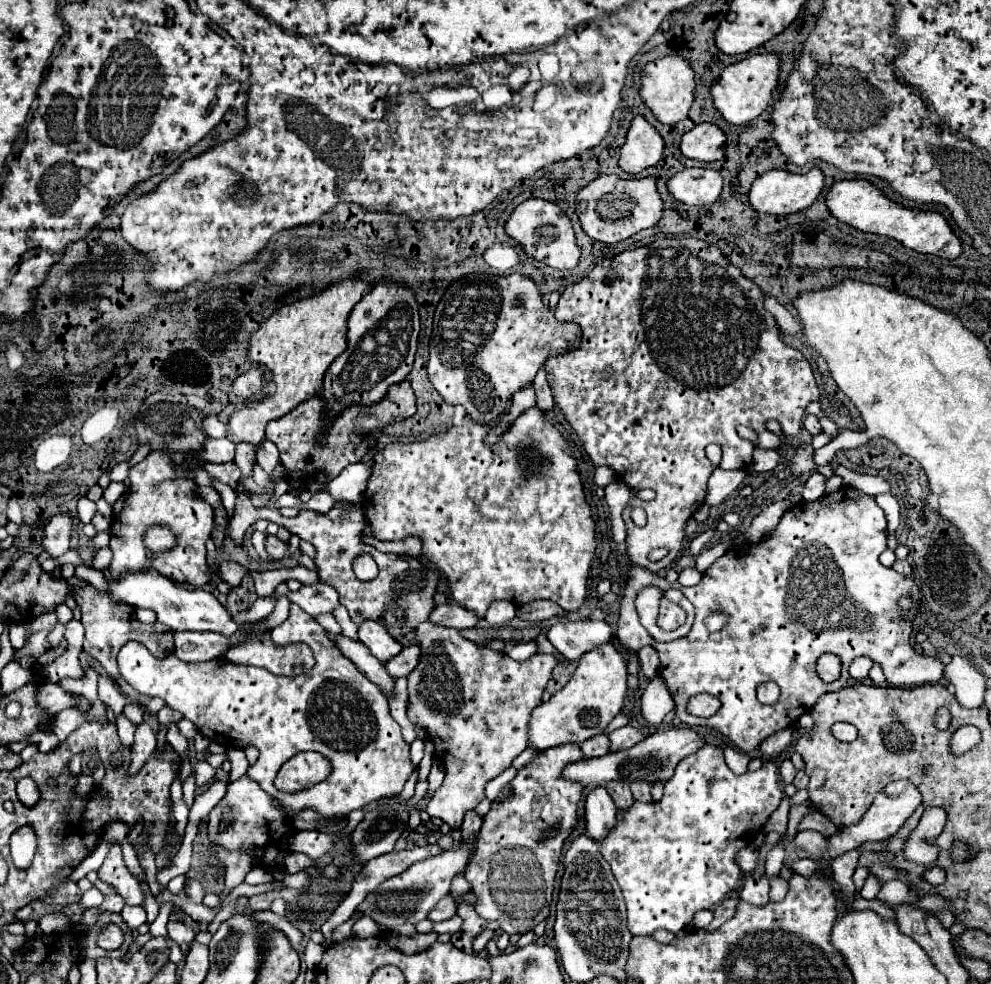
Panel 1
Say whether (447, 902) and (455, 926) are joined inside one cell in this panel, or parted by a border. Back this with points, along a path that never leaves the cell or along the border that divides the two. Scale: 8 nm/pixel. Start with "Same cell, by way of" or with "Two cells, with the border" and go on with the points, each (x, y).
Two cells, with the border (434, 923), (449, 920), (449, 918), (453, 918), (453, 916), (457, 915)

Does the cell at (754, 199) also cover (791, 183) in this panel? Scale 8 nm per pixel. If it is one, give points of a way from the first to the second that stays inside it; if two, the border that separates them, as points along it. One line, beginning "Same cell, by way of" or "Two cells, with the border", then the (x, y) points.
Same cell, by way of (764, 187)

